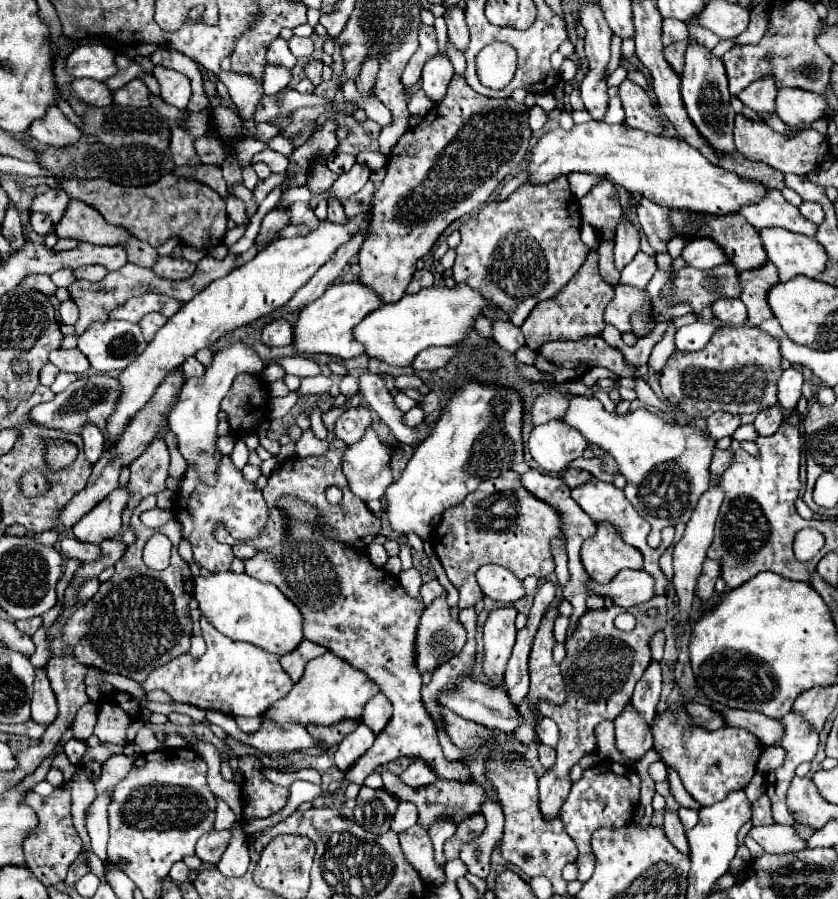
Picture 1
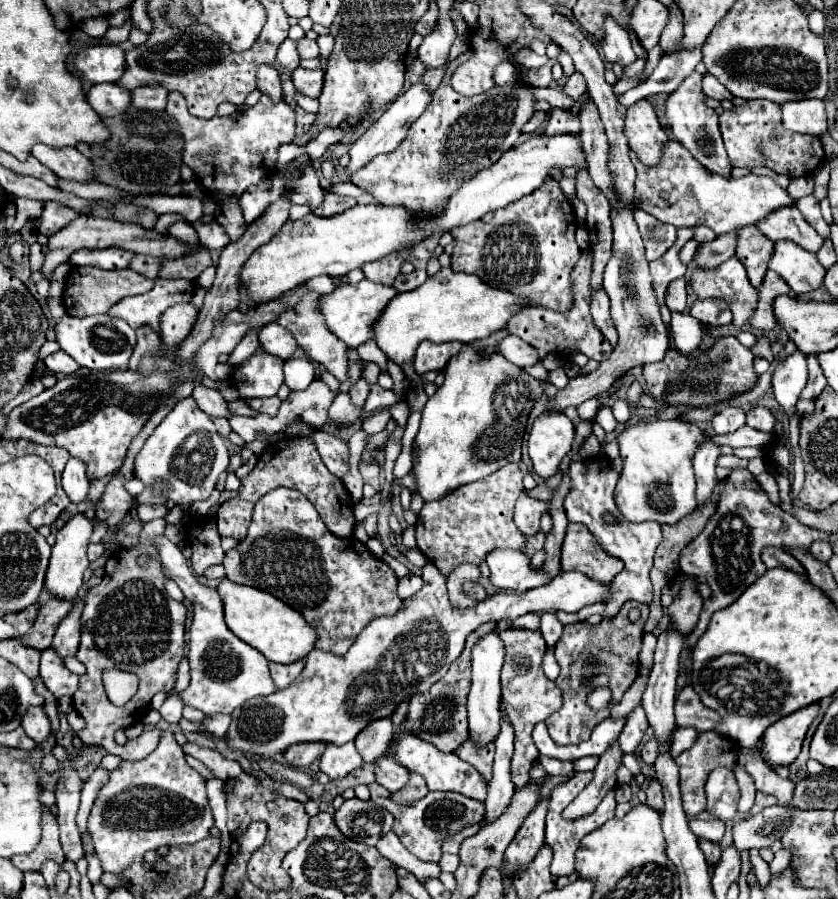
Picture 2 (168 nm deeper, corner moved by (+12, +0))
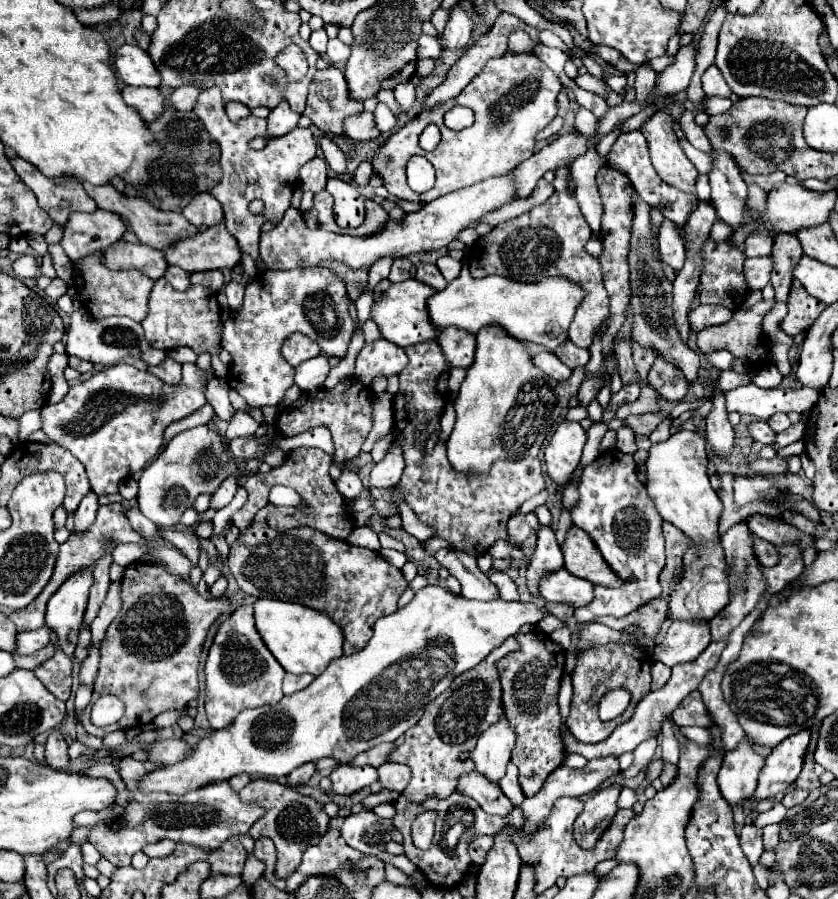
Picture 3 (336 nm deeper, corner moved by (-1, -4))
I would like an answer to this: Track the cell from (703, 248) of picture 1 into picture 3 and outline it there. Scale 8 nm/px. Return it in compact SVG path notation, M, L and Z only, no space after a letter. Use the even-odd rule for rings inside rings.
M755 232L745 240L745 254L747 256L769 256L773 244L771 232Z

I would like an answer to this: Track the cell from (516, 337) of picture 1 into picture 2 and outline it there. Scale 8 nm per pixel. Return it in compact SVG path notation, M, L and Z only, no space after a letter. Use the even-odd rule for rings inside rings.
M506 336L506 338L500 342L498 352L500 352L506 360L510 360L512 364L516 364L516 366L520 366L520 368L538 362L538 354L534 352L534 348L532 348L530 344L526 344L526 342L524 342L522 338L518 338L518 336Z

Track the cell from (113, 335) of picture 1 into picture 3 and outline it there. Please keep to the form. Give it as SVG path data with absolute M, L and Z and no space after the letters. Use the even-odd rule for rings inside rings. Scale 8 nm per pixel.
M77 308L71 314L71 326L67 332L67 354L77 356L81 360L89 360L93 364L103 364L103 366L113 366L129 358L143 360L149 366L159 366L167 358L167 352L155 350L147 344L139 322L127 316L119 316L119 318L113 316L113 318L103 318L103 320L83 320L81 308Z

